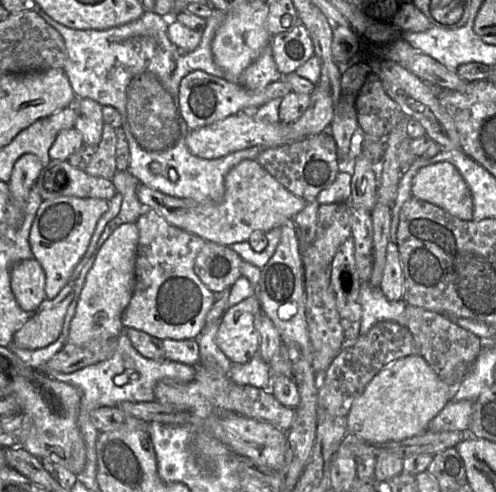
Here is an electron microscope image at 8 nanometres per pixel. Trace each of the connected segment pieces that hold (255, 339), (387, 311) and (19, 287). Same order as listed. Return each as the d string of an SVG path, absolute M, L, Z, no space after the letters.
M254 295L229 307L219 321L215 336L216 344L232 364L244 364L258 353L260 337L255 326L257 316L263 313L258 298Z
M366 282L360 288L360 304L362 316L360 323L360 335L365 335L378 322L393 321L406 327L404 311L406 302L390 301L383 294L380 287L373 287Z
M35 258L15 263L11 268L10 279L12 292L22 310L36 310L46 298L46 275Z

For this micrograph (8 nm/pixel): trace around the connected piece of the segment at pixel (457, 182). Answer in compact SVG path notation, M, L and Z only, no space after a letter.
M449 162L421 168L412 180L412 196L436 205L451 215L472 220L471 192L458 169Z

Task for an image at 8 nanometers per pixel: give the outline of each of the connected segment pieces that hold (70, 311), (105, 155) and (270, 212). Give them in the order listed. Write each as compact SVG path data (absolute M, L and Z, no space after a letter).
M79 296L68 306L62 332L55 342L51 343L47 347L36 350L21 349L16 347L13 343L9 345L9 348L27 365L45 373L46 363L63 348L65 343L67 343L70 322L75 315L78 300Z
M104 123L100 142L96 146L94 156L84 170L91 176L111 180L117 171L116 144L115 128Z
M243 160L226 175L224 199L220 203L200 203L177 198L152 189L142 183L137 197L145 208L156 210L167 222L206 241L225 246L245 242L254 231L268 232L280 227L303 210L306 201L290 193L256 160Z

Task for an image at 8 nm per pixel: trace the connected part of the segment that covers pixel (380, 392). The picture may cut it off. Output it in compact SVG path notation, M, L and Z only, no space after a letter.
M421 355L400 358L378 372L354 400L347 415L347 431L381 445L418 436L452 400L454 388L441 379Z

